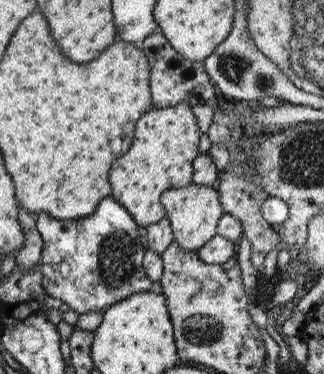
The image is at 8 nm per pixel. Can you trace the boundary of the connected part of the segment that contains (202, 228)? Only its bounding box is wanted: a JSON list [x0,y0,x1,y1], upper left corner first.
[159,184,223,251]

